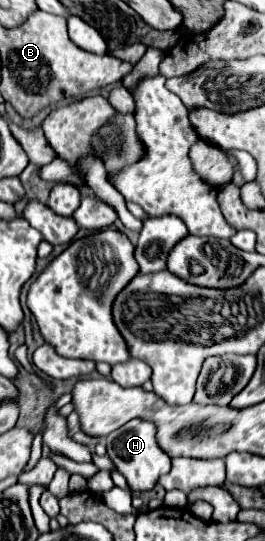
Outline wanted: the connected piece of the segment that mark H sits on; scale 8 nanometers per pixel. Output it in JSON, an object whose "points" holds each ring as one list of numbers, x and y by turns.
{"points":[[134,418,134,420,126,422,124,426,116,428,114,432,110,432,106,436,106,448,108,448,108,456,116,464,118,472,124,474,124,478,128,480,132,490,138,490,138,492,152,490,156,486,158,476,162,476,170,470,170,456,158,446,156,426,142,418]]}

